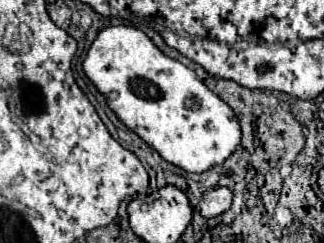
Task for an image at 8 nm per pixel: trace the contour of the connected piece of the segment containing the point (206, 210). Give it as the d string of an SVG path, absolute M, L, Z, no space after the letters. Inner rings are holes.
M218 186L218 188L202 194L198 208L204 218L214 218L214 216L226 212L230 208L230 204L232 204L232 190L226 186Z

